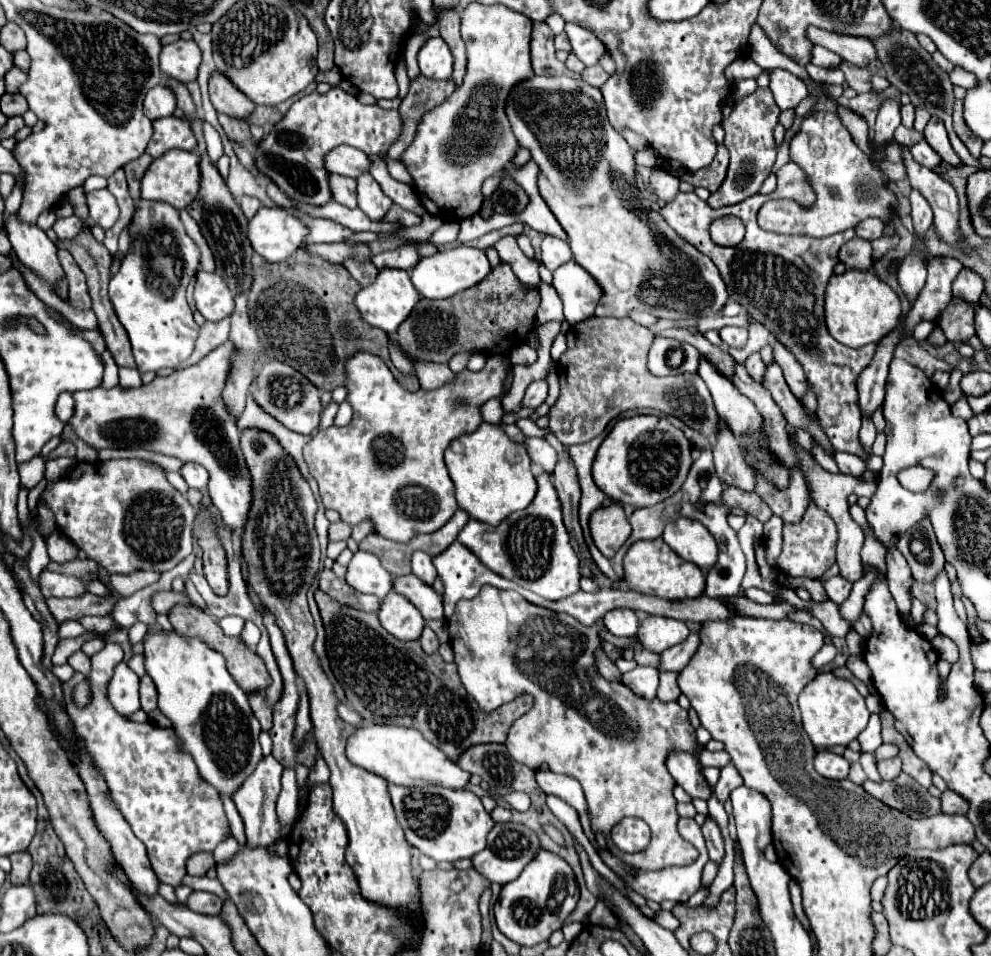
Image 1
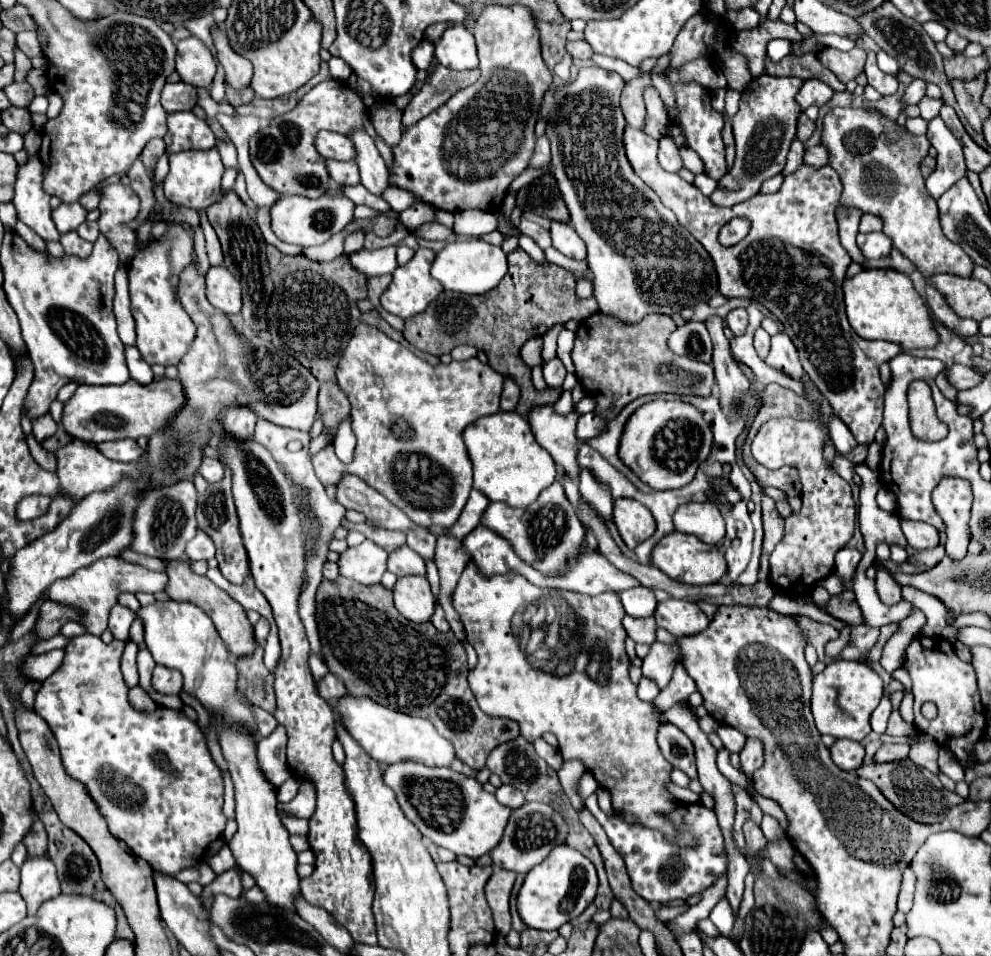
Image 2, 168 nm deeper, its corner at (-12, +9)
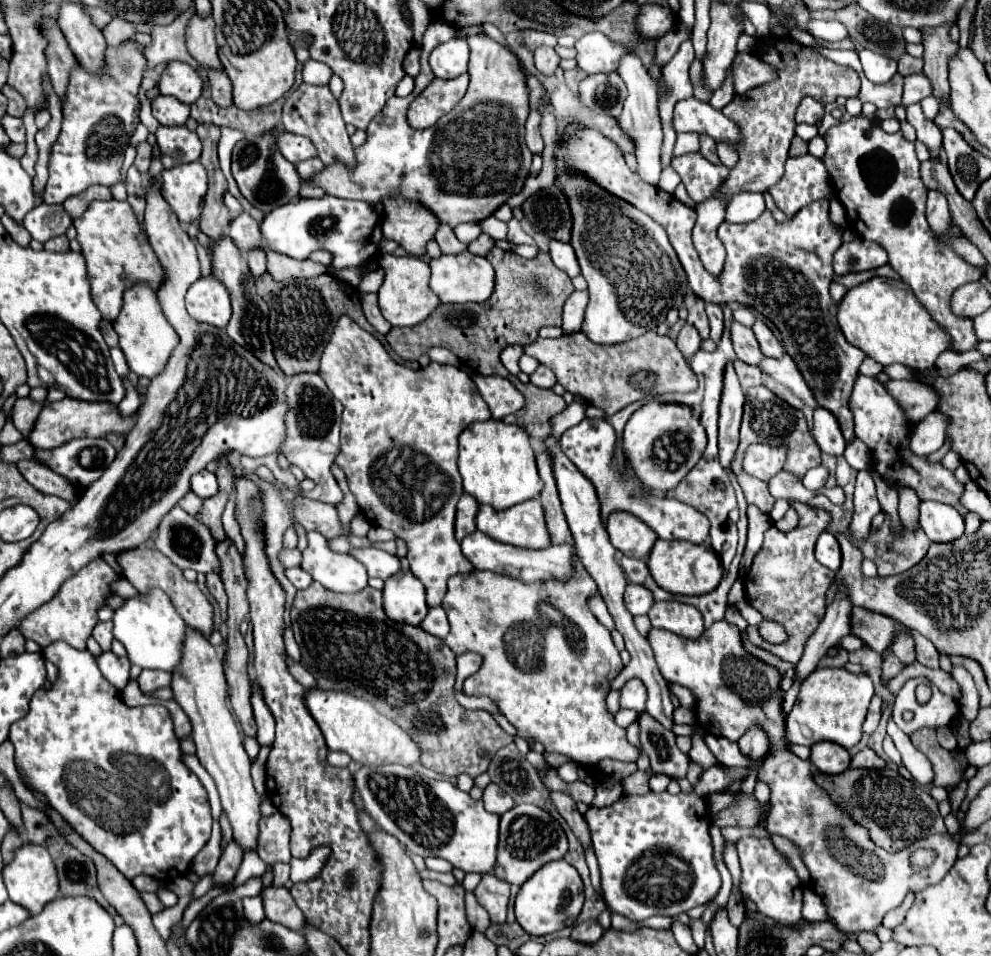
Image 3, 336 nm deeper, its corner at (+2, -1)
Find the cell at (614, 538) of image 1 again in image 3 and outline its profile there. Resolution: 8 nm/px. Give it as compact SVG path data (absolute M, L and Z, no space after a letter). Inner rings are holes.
M628 511L612 513L606 531L610 535L610 543L634 559L646 559L658 539L658 535L644 521Z

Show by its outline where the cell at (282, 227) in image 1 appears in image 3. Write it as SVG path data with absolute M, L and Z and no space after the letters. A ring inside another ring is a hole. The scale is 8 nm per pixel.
M324 195L320 199L298 199L296 203L274 209L264 217L260 229L270 249L292 259L306 259L312 251L324 249L332 255L332 269L340 271L346 267L362 267L380 253L382 215L368 201Z

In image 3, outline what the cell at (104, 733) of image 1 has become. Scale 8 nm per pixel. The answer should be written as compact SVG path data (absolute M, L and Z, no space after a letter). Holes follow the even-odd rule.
M58 641L42 653L58 665L60 679L50 691L38 689L32 697L30 713L10 727L8 739L16 749L18 777L28 789L44 795L46 803L128 879L150 875L160 881L172 881L184 875L196 853L210 839L212 813L206 789L182 763L170 711L164 705L126 707L118 689L100 673L90 651L78 651Z

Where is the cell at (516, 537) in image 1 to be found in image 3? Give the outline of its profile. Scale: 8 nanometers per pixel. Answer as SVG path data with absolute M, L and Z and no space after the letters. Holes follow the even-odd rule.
M538 499L518 503L506 511L480 505L476 525L480 531L502 543L526 549L544 549L550 545L542 503Z

